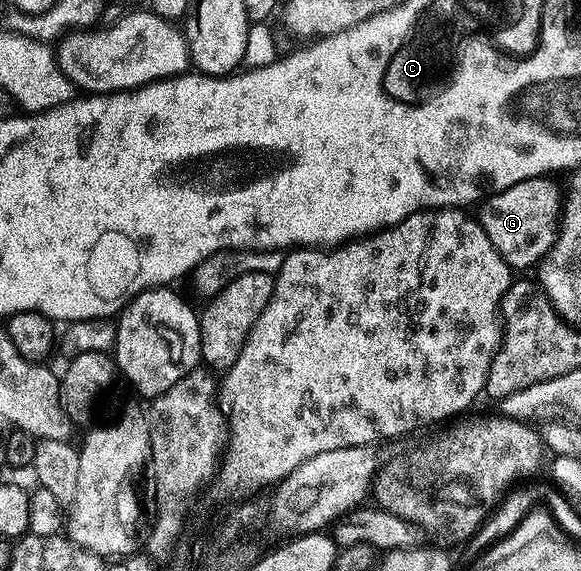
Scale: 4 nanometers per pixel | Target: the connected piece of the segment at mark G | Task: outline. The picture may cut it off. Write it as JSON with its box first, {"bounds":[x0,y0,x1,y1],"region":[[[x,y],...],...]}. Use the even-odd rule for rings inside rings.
{"bounds":[477,176,565,270],"region":[[[551,176],[529,178],[509,186],[509,190],[494,192],[482,201],[477,212],[479,225],[489,234],[489,242],[505,258],[513,270],[534,269],[555,245],[561,231],[561,217],[565,207],[565,192],[559,189],[558,179]]]}

